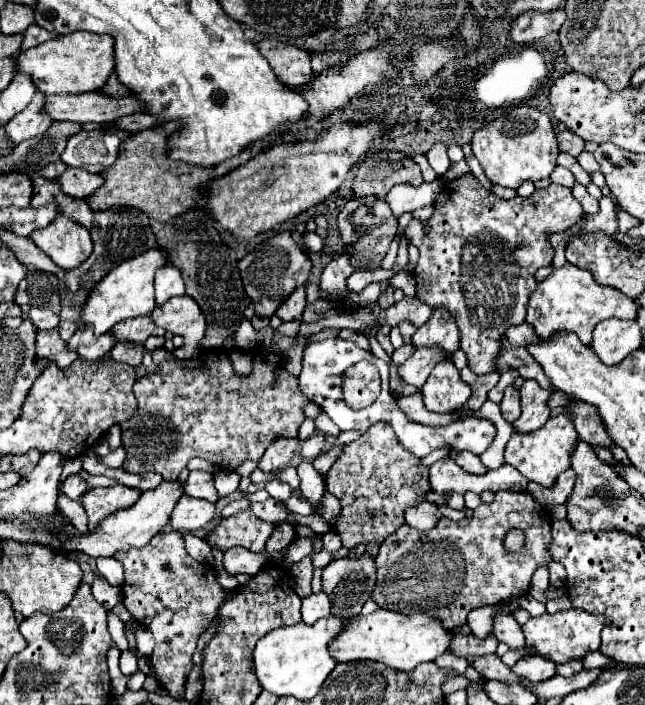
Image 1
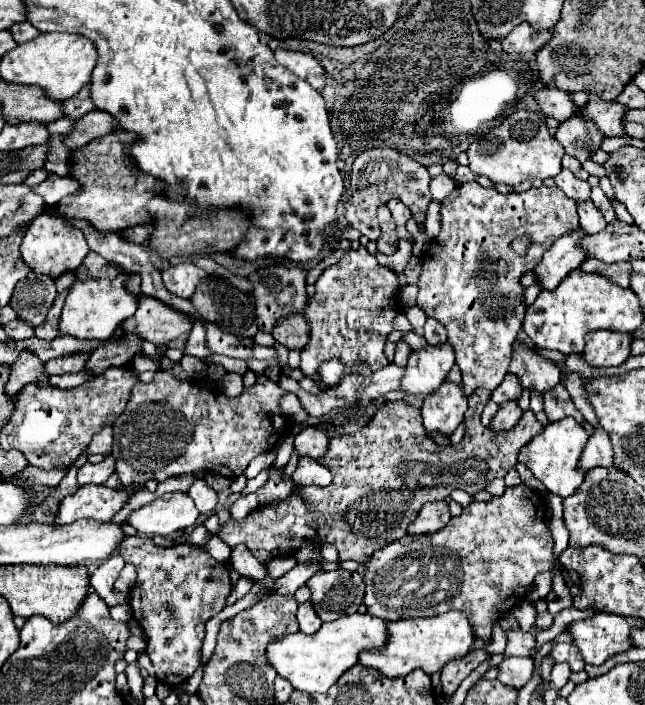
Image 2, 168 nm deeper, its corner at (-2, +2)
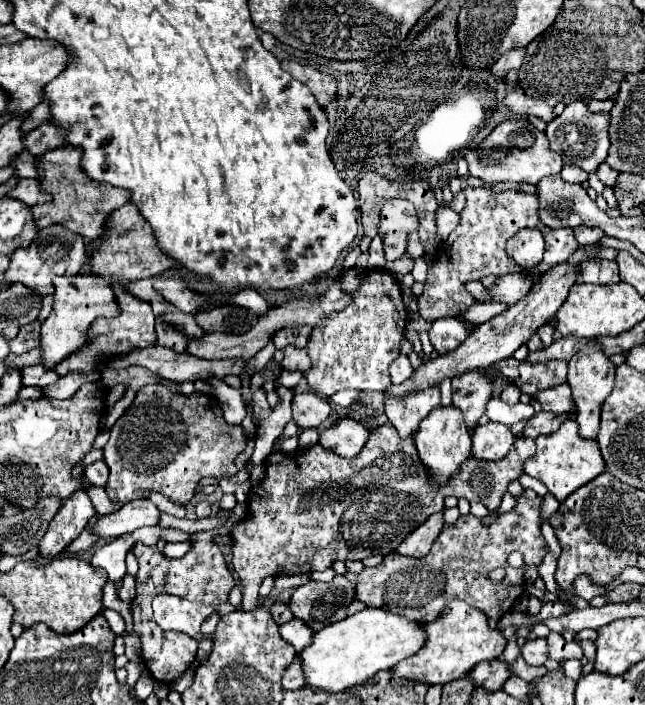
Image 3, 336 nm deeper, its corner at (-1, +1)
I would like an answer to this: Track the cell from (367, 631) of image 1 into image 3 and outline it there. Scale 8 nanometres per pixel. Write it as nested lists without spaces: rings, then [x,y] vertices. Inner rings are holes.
[[[453,600],[449,606],[445,606],[443,614],[435,622],[423,622],[423,632],[427,634],[427,642],[423,650],[417,650],[411,658],[405,658],[403,662],[397,662],[389,672],[395,674],[395,678],[407,678],[407,680],[419,680],[425,684],[447,684],[451,680],[461,678],[467,674],[475,664],[483,660],[495,660],[501,656],[505,648],[505,638],[501,636],[501,630],[493,630],[487,624],[487,616],[469,606],[463,600]]]

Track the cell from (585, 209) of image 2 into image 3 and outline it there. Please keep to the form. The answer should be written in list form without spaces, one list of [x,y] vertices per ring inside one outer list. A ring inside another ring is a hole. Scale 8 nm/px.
[[[577,226],[575,228],[575,238],[579,244],[595,244],[603,238],[603,230],[597,230],[597,228],[587,228],[587,226]]]

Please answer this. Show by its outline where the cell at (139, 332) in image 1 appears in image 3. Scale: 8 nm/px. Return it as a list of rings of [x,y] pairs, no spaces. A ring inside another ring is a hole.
[[[69,372],[61,376],[55,384],[43,388],[43,392],[45,396],[51,396],[51,398],[71,398],[71,394],[75,394],[81,384],[95,382],[99,378],[101,378],[101,372]]]

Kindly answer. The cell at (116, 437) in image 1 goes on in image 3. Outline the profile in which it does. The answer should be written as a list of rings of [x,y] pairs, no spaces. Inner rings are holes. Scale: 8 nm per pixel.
[[[103,460],[99,462],[93,462],[85,468],[85,478],[95,484],[95,486],[105,486],[107,484],[107,476],[109,476],[109,468]]]

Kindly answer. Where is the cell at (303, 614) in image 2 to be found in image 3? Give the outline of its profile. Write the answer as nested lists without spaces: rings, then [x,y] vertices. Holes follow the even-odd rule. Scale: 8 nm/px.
[[[297,618],[281,624],[279,634],[281,634],[289,644],[293,644],[297,652],[303,650],[305,646],[309,646],[309,644],[311,644],[311,638],[313,638],[313,630],[311,630],[305,622],[299,622]]]

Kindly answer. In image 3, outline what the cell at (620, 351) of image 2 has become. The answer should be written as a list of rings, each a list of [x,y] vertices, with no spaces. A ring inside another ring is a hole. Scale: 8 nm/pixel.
[[[589,340],[579,354],[575,354],[569,360],[569,374],[567,374],[567,384],[573,390],[573,398],[577,404],[577,420],[579,420],[579,436],[587,440],[597,440],[599,434],[599,412],[601,404],[613,390],[613,380],[615,380],[615,364],[609,360],[607,354],[603,354],[603,346],[599,342]]]

